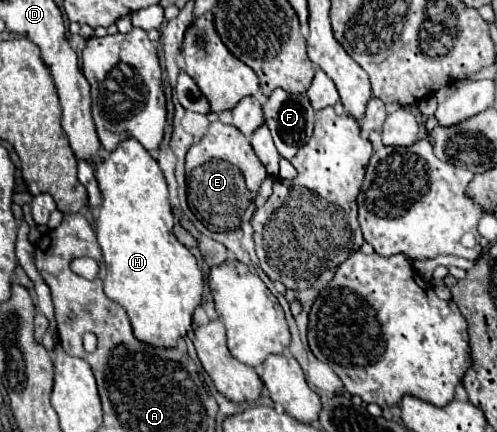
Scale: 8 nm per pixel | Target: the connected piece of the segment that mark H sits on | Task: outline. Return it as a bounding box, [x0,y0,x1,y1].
[95,137,203,347]

